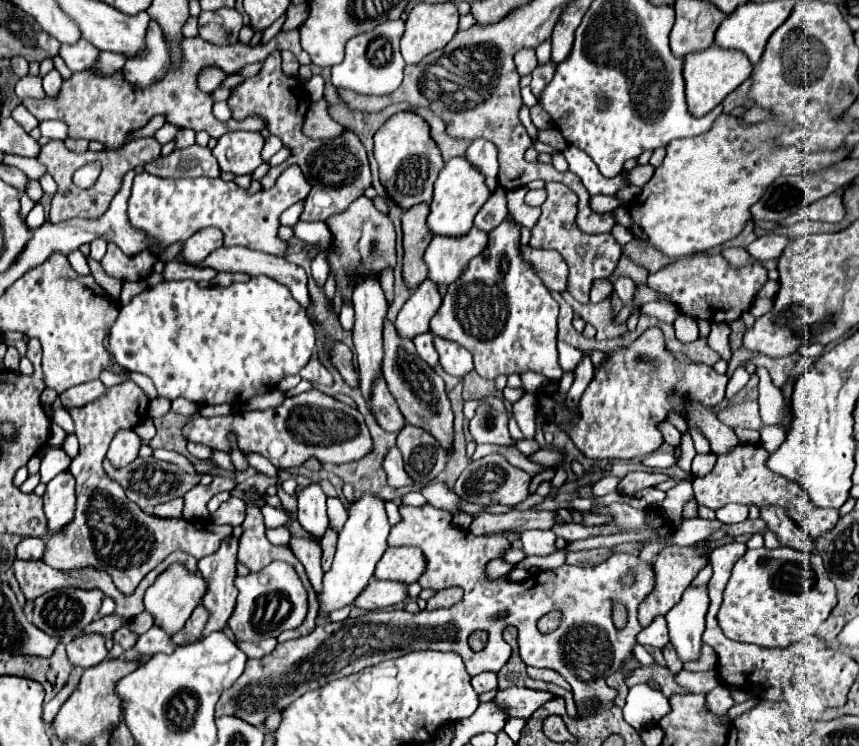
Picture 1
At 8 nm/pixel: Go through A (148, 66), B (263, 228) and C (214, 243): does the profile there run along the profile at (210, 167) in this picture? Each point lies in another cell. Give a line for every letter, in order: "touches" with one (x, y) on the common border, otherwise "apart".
A: apart
B: touches (179, 178)
C: apart

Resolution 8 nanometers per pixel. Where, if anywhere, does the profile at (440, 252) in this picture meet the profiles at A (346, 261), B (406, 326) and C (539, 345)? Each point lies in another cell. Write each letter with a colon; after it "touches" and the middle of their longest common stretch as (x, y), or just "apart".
A: apart
B: touches (432, 281)
C: touches (469, 260)

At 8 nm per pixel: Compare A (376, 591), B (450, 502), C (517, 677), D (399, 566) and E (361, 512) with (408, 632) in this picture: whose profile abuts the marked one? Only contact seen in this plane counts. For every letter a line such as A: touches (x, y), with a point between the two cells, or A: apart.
A: touches (375, 610)
B: touches (440, 508)
C: touches (511, 646)
D: touches (419, 549)
E: touches (388, 535)

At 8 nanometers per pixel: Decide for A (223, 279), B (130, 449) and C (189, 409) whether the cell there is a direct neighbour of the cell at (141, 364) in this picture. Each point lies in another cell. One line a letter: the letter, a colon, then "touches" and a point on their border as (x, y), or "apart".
A: touches (230, 284)
B: apart
C: touches (187, 399)

